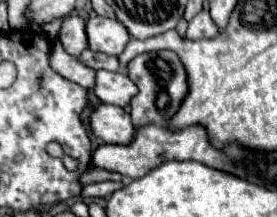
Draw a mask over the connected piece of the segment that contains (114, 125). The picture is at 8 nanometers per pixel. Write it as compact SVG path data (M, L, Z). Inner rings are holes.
M106 103L92 109L90 129L96 137L104 139L104 143L126 145L134 137L134 125L130 121L130 115L122 107Z

